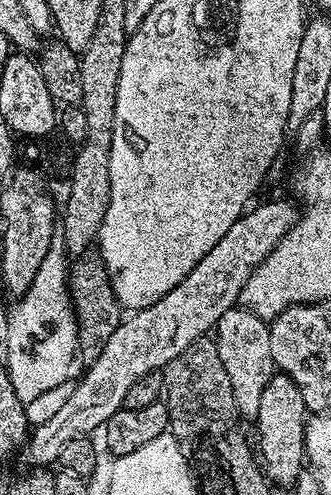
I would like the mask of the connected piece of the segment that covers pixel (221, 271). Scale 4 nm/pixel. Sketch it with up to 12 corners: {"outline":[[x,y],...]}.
{"outline":[[242,214],[155,304],[111,332],[63,408],[30,433],[41,468],[100,431],[238,305],[299,216]]}

